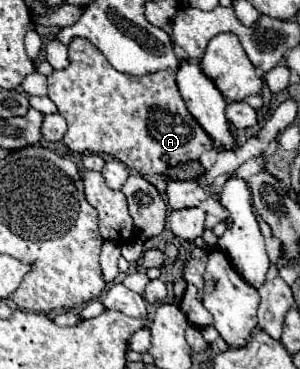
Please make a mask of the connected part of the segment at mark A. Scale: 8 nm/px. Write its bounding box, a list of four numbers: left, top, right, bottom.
[48,37,214,177]

